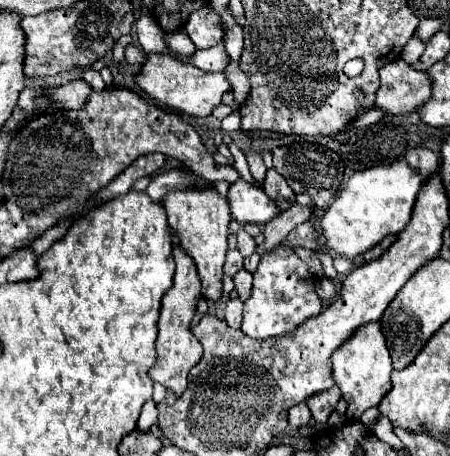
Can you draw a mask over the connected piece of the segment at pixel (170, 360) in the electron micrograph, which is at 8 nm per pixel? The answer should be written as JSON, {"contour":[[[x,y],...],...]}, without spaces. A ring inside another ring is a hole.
{"contour":[[[179,244],[173,246],[173,256],[175,256],[175,280],[173,286],[165,292],[163,302],[161,302],[161,318],[159,318],[159,336],[155,342],[155,350],[157,350],[157,362],[155,366],[149,370],[149,378],[157,384],[163,384],[167,390],[175,392],[175,396],[181,396],[185,386],[187,386],[187,374],[189,370],[201,360],[203,348],[199,344],[199,340],[193,336],[189,322],[195,314],[197,302],[201,298],[201,282],[197,278],[197,270],[193,266],[193,260],[185,254],[185,250],[181,250]]]}

